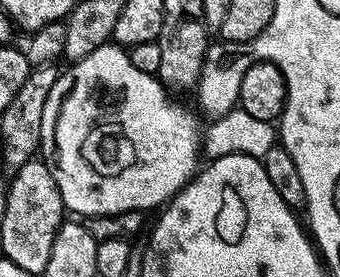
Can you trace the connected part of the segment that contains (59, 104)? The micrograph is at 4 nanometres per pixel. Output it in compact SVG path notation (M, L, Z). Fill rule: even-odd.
M107 42L84 58L73 61L69 65L70 69L63 71L56 78L56 86L52 86L52 91L48 94L48 102L44 102L44 118L40 122L40 156L46 161L46 165L52 170L52 178L56 178L56 186L60 190L60 198L62 199L63 209L70 208L82 218L92 216L111 216L112 214L120 214L121 212L140 212L149 213L149 208L153 210L161 209L170 203L170 199L191 178L199 171L200 153L203 151L203 129L198 129L198 120L194 117L194 112L190 108L185 108L182 104L177 104L173 100L175 97L171 95L165 84L152 74L144 74L144 70L132 66L132 58L129 51L123 48L121 44Z

